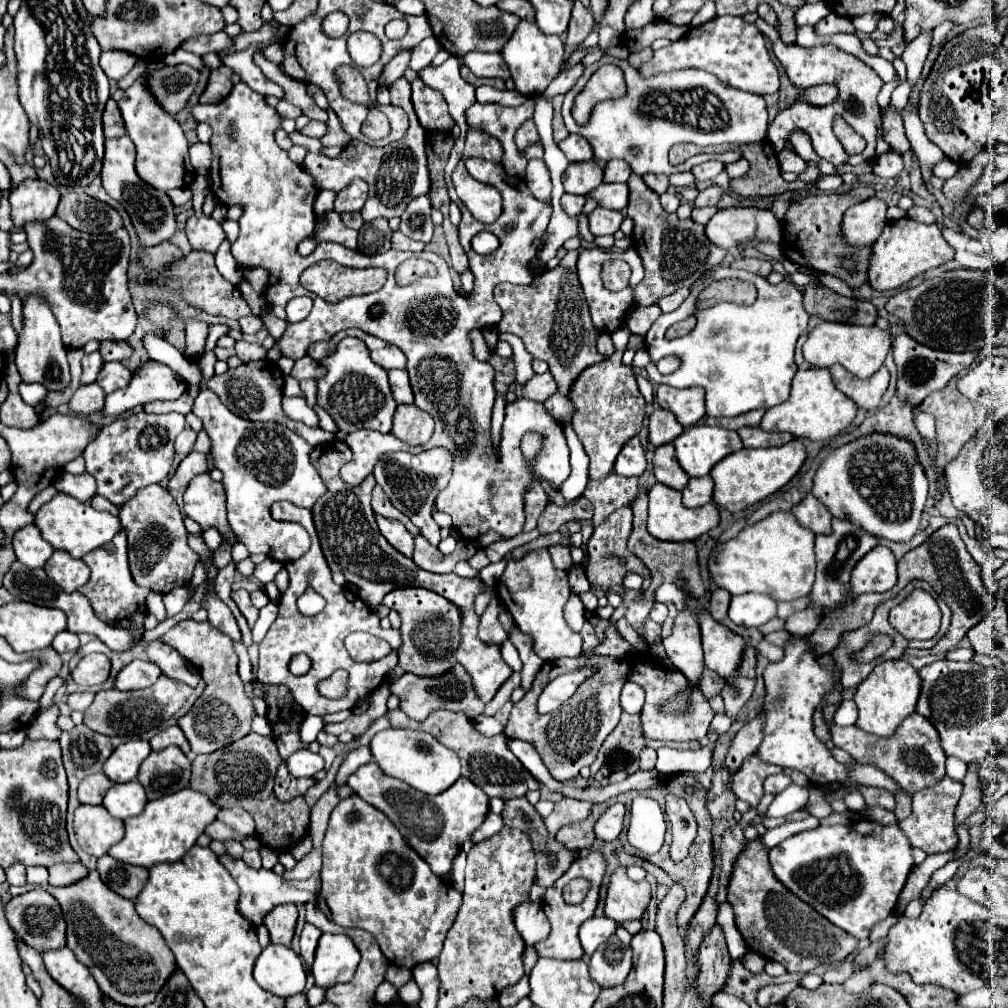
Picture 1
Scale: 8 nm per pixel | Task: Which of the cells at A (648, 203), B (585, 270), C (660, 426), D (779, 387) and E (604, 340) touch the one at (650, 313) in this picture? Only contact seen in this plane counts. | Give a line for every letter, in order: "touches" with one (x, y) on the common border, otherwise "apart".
A: touches (645, 305)
B: touches (628, 314)
C: apart
D: touches (652, 324)
E: apart

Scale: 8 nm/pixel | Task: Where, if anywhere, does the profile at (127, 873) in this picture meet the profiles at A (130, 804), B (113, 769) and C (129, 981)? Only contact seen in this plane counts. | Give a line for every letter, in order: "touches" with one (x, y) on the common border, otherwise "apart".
A: apart
B: apart
C: touches (111, 890)

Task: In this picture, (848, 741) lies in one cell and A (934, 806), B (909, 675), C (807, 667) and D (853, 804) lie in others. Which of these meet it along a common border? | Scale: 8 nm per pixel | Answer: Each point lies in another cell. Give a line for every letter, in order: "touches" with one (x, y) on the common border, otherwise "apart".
A: touches (928, 786)
B: touches (883, 736)
C: touches (884, 773)
D: apart

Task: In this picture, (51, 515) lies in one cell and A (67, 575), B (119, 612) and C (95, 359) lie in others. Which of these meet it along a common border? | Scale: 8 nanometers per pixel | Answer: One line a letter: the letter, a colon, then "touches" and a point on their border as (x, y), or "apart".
A: touches (68, 553)
B: touches (102, 546)
C: apart

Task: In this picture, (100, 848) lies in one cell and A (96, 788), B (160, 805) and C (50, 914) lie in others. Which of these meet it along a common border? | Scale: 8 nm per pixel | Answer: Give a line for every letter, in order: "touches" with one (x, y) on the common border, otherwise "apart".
A: touches (90, 804)
B: touches (117, 841)
C: apart

